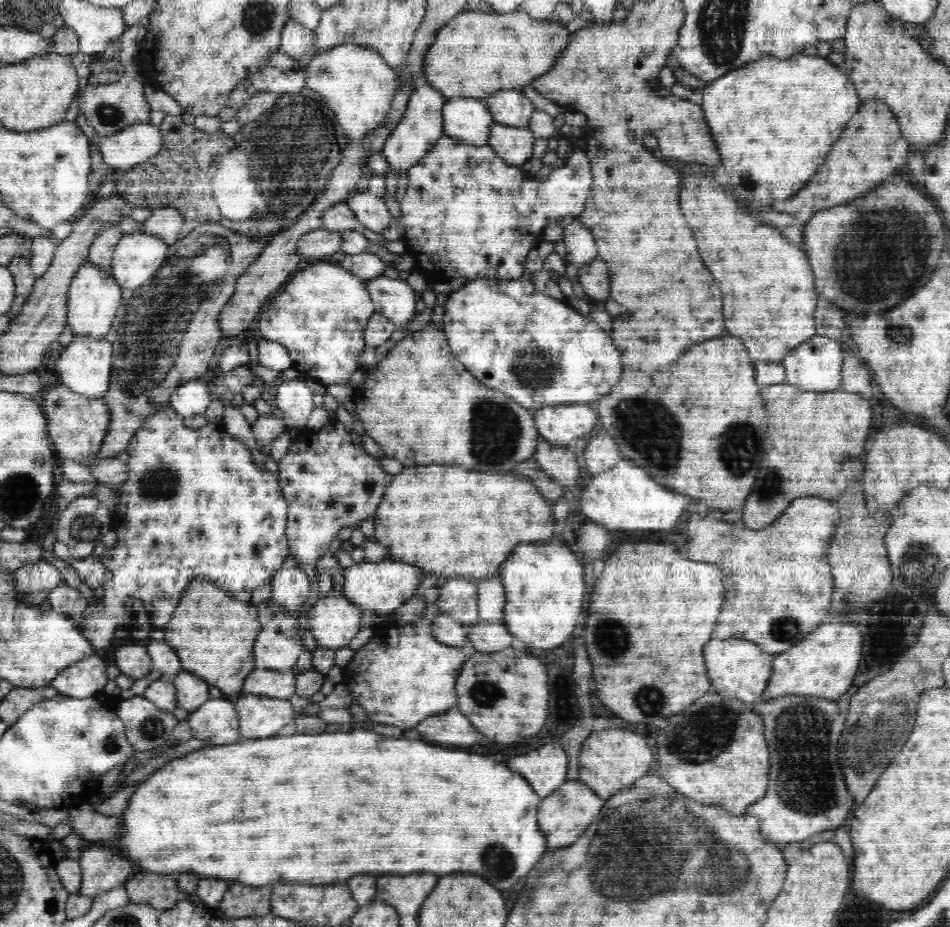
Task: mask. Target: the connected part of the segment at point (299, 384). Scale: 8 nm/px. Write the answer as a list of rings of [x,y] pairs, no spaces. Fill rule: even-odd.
[[[306,379],[287,380],[280,384],[274,405],[282,411],[284,423],[288,428],[307,430],[308,420],[314,403],[314,393],[306,385]]]

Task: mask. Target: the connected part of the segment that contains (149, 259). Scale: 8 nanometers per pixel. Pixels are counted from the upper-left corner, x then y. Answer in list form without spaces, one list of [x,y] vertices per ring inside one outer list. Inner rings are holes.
[[[138,222],[116,245],[111,264],[116,284],[130,291],[142,286],[160,268],[168,249],[166,241],[152,236]]]

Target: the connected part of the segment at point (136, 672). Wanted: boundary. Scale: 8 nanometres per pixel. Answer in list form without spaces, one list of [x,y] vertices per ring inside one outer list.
[[[122,645],[114,653],[114,664],[134,680],[150,674],[153,670],[152,659],[144,645]]]

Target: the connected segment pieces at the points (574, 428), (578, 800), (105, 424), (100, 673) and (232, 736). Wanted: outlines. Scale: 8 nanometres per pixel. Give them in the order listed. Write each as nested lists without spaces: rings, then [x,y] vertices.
[[[556,404],[537,409],[533,416],[540,439],[555,447],[572,447],[573,443],[594,430],[598,424],[596,412],[588,404]]]
[[[566,780],[550,796],[541,800],[539,805],[538,825],[539,831],[548,840],[548,850],[564,849],[572,845],[579,836],[589,827],[589,824],[595,820],[600,810],[605,806],[606,800],[596,795],[592,789],[584,785],[580,780]]]
[[[60,384],[45,392],[41,405],[47,418],[47,432],[56,453],[57,464],[60,464],[61,460],[82,463],[100,451],[111,422],[110,408],[104,397],[84,396]]]
[[[97,654],[86,656],[84,660],[64,668],[51,685],[64,696],[92,696],[96,692],[103,692],[108,682],[107,665]]]
[[[210,698],[188,716],[193,738],[207,746],[234,744],[242,736],[233,699]]]

